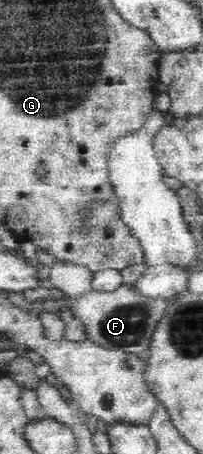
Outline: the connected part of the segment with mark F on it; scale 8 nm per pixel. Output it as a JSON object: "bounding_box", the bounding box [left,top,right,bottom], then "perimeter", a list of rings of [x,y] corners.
{"bounding_box":[65,283,171,365],"perimeter":[[[123,283],[113,291],[91,290],[75,299],[67,299],[65,305],[71,307],[75,317],[85,322],[88,337],[99,345],[116,349],[126,354],[137,355],[145,365],[149,363],[148,348],[153,332],[157,329],[160,319],[165,317],[171,297],[151,297],[141,293],[134,284]]]}

